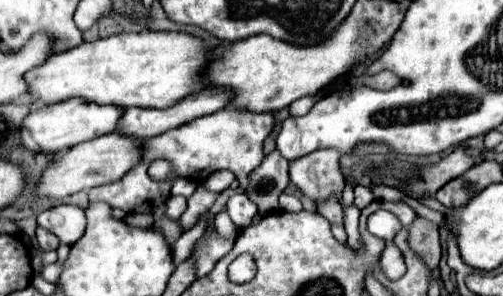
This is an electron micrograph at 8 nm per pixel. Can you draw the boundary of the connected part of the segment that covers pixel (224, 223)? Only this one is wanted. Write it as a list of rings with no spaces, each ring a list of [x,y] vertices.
[[[220,211],[214,219],[214,225],[218,229],[218,233],[222,237],[236,237],[236,231],[234,231],[234,223],[228,219],[228,213],[226,211]]]

